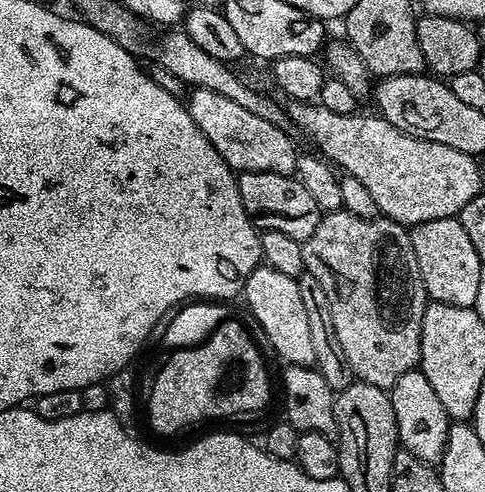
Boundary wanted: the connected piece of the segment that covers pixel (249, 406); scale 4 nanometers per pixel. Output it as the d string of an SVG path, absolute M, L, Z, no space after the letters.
M227 318L212 330L206 340L190 348L176 348L169 353L170 357L162 364L162 369L154 376L154 385L150 388L150 401L146 404L146 412L150 415L150 428L154 432L159 432L162 436L170 436L173 432L178 432L181 428L186 428L189 424L198 424L201 420L222 420L225 416L242 416L245 412L258 412L270 400L270 380L266 377L266 364L262 361L262 352L254 345L254 340L250 337L250 332L234 318Z

